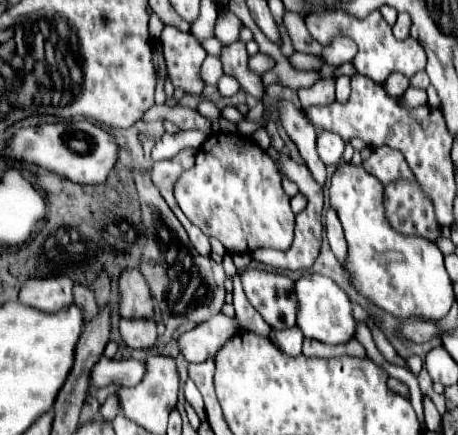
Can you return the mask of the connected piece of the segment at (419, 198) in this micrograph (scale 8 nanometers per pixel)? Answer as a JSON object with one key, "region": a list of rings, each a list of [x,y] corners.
{"region":[[[389,183],[385,187],[385,215],[405,235],[425,235],[431,241],[441,235],[431,199],[421,191],[419,183]]]}

